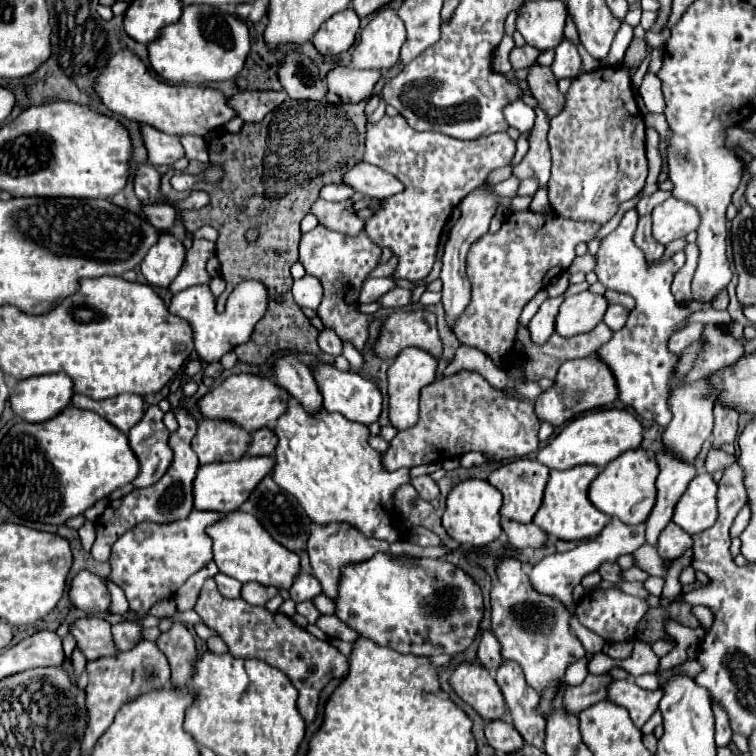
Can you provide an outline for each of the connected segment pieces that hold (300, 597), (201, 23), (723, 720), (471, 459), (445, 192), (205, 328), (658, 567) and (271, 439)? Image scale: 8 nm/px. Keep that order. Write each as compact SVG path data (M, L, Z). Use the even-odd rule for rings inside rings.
M299 573L299 577L295 579L293 587L289 589L289 593L291 593L291 599L295 603L303 603L303 601L311 601L317 595L321 595L321 585L313 575Z
M189 5L183 7L179 23L167 25L155 41L147 45L149 63L159 77L171 83L209 83L233 79L245 63L249 53L249 31L231 11L213 5Z
M713 705L713 711L715 711L715 743L719 747L727 747L731 741L731 735L733 735L727 713L719 705Z
M465 453L459 457L459 463L461 467L475 467L475 465L483 465L485 457L483 453Z
M385 115L379 123L369 125L365 161L395 175L405 185L405 193L385 199L383 207L375 209L375 215L365 223L369 239L379 247L391 247L399 257L399 267L392 277L367 279L361 289L360 303L377 302L382 294L396 287L397 278L407 281L425 279L433 269L435 249L451 211L467 193L483 185L493 169L509 165L513 153L513 139L507 133L493 133L475 141L459 141L443 133L419 133L411 129L401 115Z
M243 281L229 295L227 309L223 313L215 311L215 297L209 285L195 285L175 293L169 303L169 311L191 323L195 335L195 351L199 353L199 357L205 363L217 363L225 353L233 351L235 345L241 345L243 341L251 339L255 323L261 321L263 313L267 313L267 303L267 287L261 281Z
M643 545L641 549L637 549L635 551L635 561L637 561L637 567L647 571L649 575L655 575L655 577L665 577L667 575L665 561L659 557L659 553L653 545Z
M263 427L253 433L253 443L249 447L249 455L273 455L277 437L271 433L269 427Z

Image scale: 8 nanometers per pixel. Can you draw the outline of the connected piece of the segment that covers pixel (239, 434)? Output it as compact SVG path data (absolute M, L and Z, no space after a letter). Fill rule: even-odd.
M201 419L191 447L197 453L199 463L205 465L245 457L247 441L251 441L251 433L243 433L239 425L229 425L229 421Z

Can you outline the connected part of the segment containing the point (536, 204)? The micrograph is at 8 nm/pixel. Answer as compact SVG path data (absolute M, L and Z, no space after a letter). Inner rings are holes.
M548 187L539 188L533 196L529 209L534 211L549 211Z

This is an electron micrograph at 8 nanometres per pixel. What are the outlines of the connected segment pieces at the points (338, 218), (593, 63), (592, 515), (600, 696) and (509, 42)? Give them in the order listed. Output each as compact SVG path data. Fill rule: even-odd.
M319 199L313 207L311 213L319 219L321 225L337 229L341 233L348 235L358 235L364 227L364 222L361 220L355 209L353 209L353 201L341 201L341 203L327 203L323 199Z
M577 43L577 47L579 47L579 54L582 59L582 73L588 73L599 68L599 61L591 57L591 55L581 47L581 43Z
M579 465L565 471L551 471L547 487L545 487L543 505L535 513L533 523L539 529L543 529L547 535L561 541L583 541L587 537L595 537L597 533L601 533L601 529L609 523L611 517L597 511L587 499L587 489L599 471L601 469L593 465Z
M587 675L583 685L569 687L565 691L565 705L567 711L573 715L579 715L589 705L607 699L607 685L611 685L609 675Z
M505 37L503 41L498 45L492 58L493 71L498 73L509 73L511 71L511 63L509 63L509 53L513 49L513 39L511 37Z

